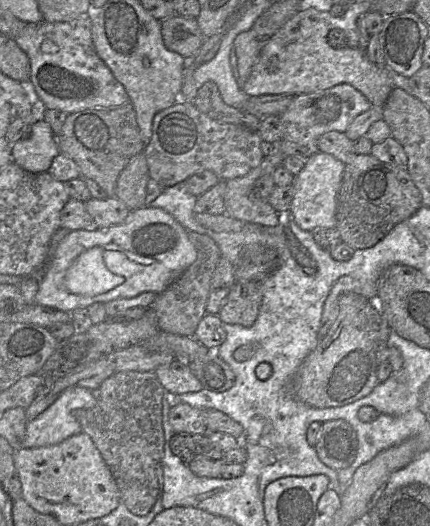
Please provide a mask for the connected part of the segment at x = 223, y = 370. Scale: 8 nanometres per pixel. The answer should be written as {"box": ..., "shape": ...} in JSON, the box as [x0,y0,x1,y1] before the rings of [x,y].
{"box":[188,349,235,393],"shape":[[[209,349],[202,358],[188,363],[193,375],[200,381],[203,389],[221,393],[235,384],[235,374],[230,366],[217,354],[217,349]]]}

